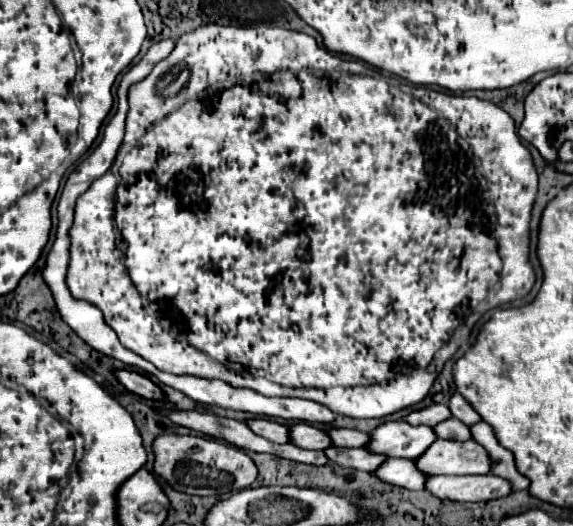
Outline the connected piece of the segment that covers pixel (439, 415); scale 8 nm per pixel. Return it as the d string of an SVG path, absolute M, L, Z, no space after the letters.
M436 404L436 406L424 408L418 412L410 412L408 416L404 416L404 420L410 424L426 424L426 426L436 426L448 418L452 418L452 412L446 404Z

